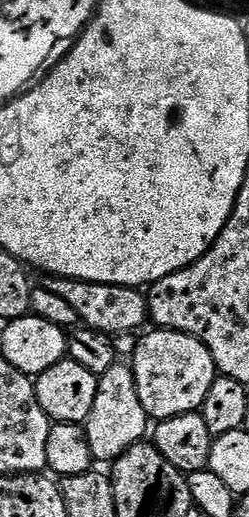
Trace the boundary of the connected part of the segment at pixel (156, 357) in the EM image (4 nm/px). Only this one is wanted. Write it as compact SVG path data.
M147 330L138 340L132 366L136 389L140 393L140 405L144 405L147 416L154 421L198 411L216 377L212 353L208 353L199 339L179 331Z

